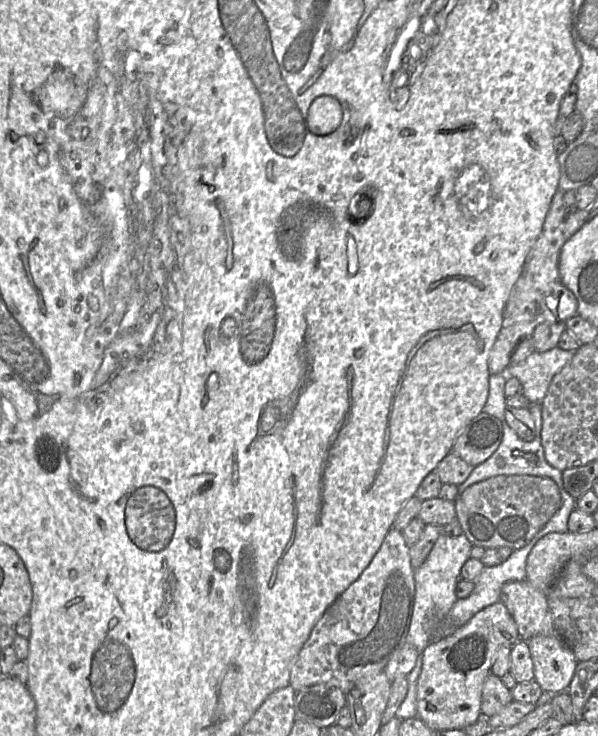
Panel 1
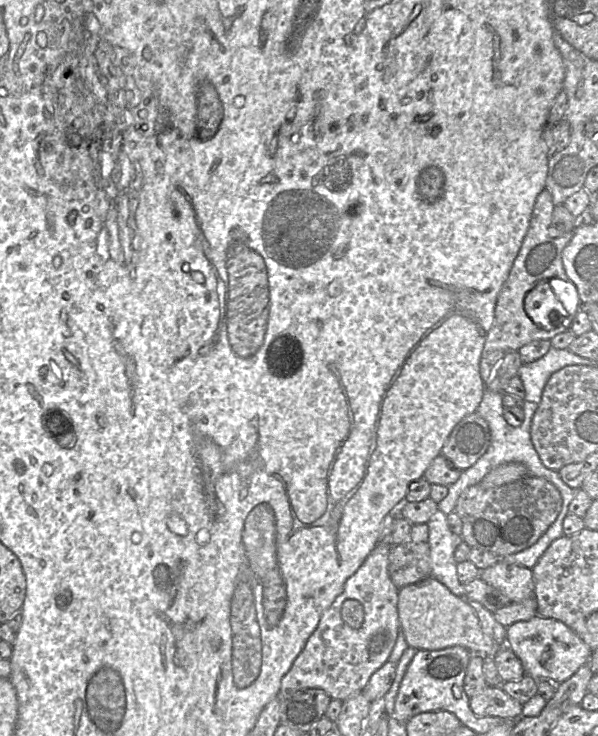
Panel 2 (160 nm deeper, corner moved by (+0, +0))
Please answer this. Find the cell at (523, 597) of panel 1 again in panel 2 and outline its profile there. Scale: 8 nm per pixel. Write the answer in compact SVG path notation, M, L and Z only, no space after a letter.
M499 560L493 566L480 571L480 578L498 589L510 603L519 603L535 597L533 573L529 568Z

